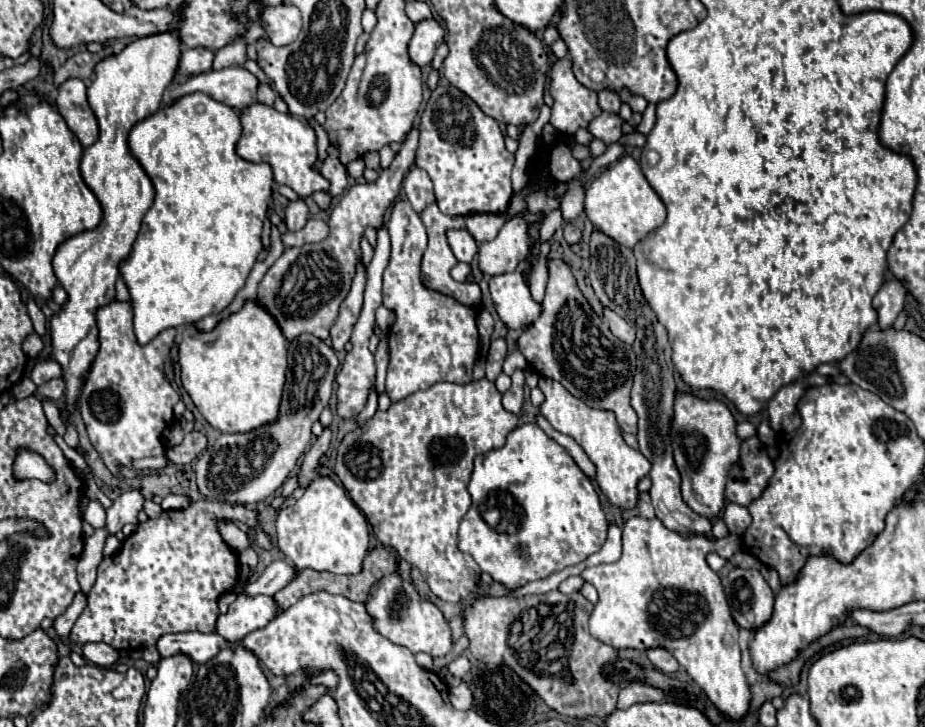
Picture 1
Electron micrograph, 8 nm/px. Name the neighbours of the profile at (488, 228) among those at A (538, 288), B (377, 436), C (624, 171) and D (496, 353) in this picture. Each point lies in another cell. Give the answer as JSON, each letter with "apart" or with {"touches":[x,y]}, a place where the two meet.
{"A":"apart","B":"apart","C":"apart","D":"apart"}

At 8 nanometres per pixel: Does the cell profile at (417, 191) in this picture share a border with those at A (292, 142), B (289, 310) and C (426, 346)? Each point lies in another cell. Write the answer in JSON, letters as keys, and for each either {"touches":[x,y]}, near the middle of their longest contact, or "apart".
{"A":"apart","B":{"touches":[403,179]},"C":{"touches":[411,206]}}

